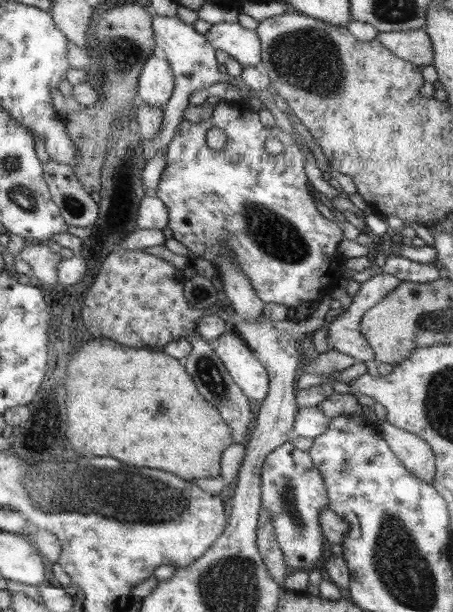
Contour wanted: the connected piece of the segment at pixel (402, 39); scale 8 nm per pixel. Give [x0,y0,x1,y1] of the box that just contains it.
[376,29,434,65]

